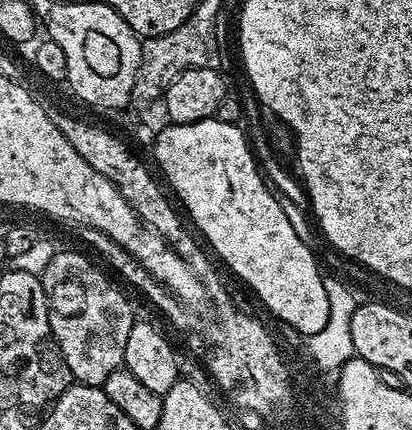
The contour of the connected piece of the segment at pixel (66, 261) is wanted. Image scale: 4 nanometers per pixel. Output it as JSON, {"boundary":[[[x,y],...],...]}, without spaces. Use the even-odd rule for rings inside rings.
{"boundary":[[[71,250],[56,251],[51,263],[41,275],[41,279],[45,293],[49,297],[49,319],[53,338],[64,356],[70,377],[75,382],[83,378],[83,385],[104,385],[103,376],[120,369],[124,363],[125,355],[119,348],[125,338],[125,330],[127,330],[130,320],[137,318],[128,298],[89,259]],[[101,338],[105,338],[105,352],[109,352],[109,356],[105,356],[105,358],[101,354],[97,354],[97,352],[103,352],[101,344],[89,344],[89,340],[101,340]]]}

